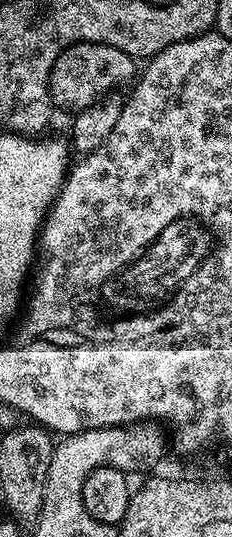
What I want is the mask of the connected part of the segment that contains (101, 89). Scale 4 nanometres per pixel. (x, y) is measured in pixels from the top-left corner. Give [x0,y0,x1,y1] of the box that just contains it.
[51,43,137,113]

